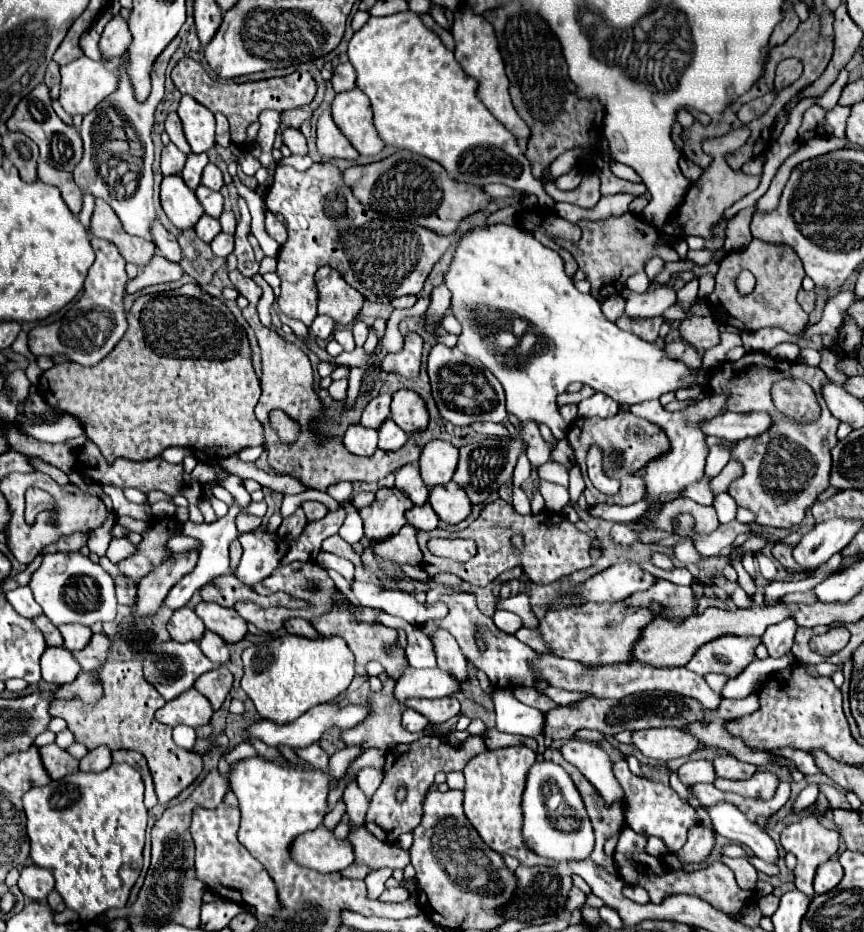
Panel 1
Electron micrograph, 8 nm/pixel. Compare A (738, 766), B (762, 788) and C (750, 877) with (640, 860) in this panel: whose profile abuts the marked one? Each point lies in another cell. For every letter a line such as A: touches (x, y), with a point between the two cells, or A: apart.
A: apart
B: apart
C: touches (734, 877)

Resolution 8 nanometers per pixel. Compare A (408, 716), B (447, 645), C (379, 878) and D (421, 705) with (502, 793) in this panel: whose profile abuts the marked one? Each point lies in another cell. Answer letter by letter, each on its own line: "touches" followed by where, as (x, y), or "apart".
A: apart
B: apart
C: apart
D: apart

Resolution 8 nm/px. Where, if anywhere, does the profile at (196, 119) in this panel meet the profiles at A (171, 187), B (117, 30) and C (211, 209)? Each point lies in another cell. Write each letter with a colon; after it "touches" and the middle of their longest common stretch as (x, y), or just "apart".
A: apart
B: apart
C: apart

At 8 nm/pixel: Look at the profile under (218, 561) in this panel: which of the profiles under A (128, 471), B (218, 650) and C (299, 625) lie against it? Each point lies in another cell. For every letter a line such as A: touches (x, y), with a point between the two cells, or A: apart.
A: touches (194, 522)
B: apart
C: apart

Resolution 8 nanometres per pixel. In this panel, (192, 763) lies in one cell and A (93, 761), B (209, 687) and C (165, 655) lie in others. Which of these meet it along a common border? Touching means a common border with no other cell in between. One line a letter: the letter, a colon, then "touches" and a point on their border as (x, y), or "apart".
A: touches (101, 745)
B: apart
C: touches (151, 684)

